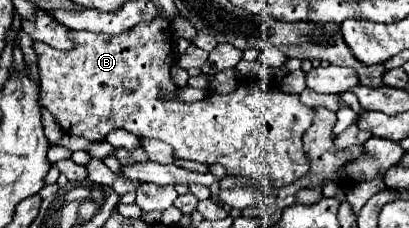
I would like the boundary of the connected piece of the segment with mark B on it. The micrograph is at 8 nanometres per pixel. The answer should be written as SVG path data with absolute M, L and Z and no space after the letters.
M155 17L153 21L135 25L133 29L119 35L75 29L69 29L67 35L75 43L75 47L69 51L57 51L41 41L33 41L41 81L41 105L55 117L65 133L79 135L89 141L105 141L109 131L125 129L137 137L161 139L169 143L175 149L175 157L179 159L191 159L205 165L221 163L227 167L229 175L245 175L253 179L251 187L220 191L219 199L235 209L245 209L259 203L263 199L261 187L289 185L309 171L301 137L311 127L317 111L303 105L299 95L281 93L277 89L261 89L261 81L247 79L227 95L209 93L205 99L193 103L175 99L177 87L169 75L173 65L173 31L165 17Z

